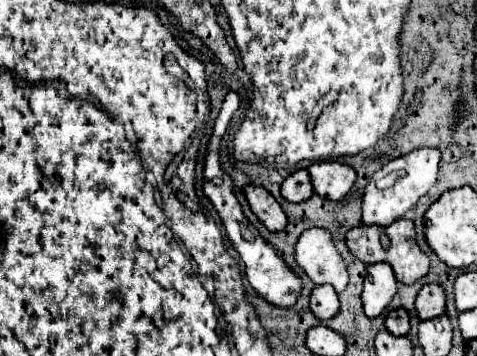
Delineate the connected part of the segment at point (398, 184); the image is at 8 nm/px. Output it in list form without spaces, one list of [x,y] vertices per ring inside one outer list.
[[[418,148],[418,150],[410,152],[410,154],[404,154],[400,158],[394,158],[390,164],[386,164],[382,170],[406,170],[406,174],[400,176],[386,190],[378,190],[376,184],[374,184],[374,180],[366,186],[364,200],[362,200],[362,224],[368,224],[368,226],[370,224],[388,226],[394,220],[402,218],[436,184],[438,162],[440,162],[440,150],[438,148]]]

